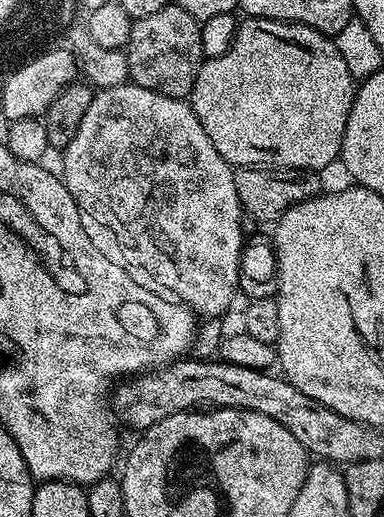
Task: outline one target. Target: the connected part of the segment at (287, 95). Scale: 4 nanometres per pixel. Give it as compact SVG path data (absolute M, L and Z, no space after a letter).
M247 17L236 26L235 40L231 42L231 48L224 55L212 59L204 58L197 73L197 81L191 90L189 102L197 113L197 121L201 121L201 129L209 133L209 141L213 141L213 149L217 149L217 153L221 153L221 157L225 157L225 161L230 163L232 168L262 167L319 173L322 172L322 167L327 167L334 159L336 162L340 158L339 150L345 137L345 121L349 121L349 109L355 99L356 90L356 80L352 79L349 65L345 65L345 57L341 57L334 38L322 35L320 31L315 31L311 27L304 27L302 23L278 23L276 19Z

